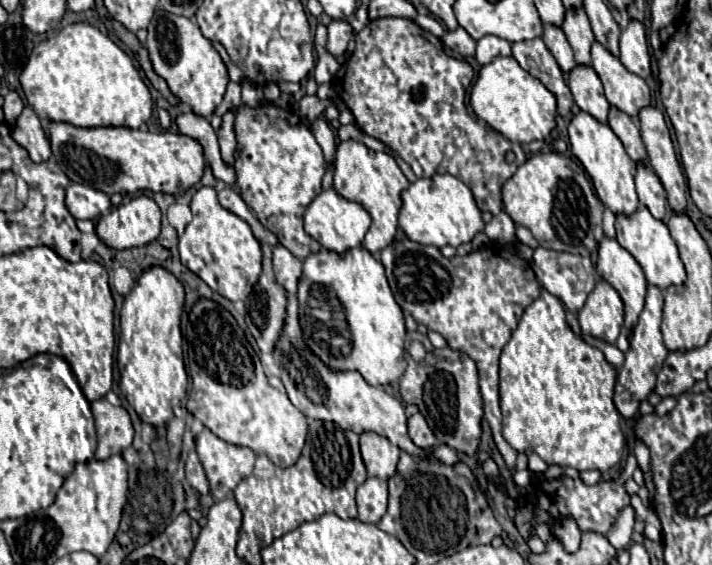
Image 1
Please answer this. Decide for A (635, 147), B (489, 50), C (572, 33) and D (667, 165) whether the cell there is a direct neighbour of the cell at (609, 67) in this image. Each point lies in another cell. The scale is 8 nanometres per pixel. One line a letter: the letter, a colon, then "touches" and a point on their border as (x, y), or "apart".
A: touches (623, 111)
B: apart
C: touches (590, 51)
D: touches (642, 107)

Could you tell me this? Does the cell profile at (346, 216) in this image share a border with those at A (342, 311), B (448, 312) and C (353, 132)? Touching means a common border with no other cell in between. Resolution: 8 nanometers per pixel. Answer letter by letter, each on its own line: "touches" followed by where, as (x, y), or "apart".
A: touches (339, 254)
B: apart
C: apart

